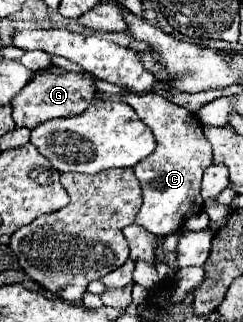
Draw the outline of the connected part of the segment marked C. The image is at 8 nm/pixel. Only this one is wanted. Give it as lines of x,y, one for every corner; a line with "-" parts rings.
101,95
103,99
119,99
135,109
139,119
153,131
157,147
155,151
135,165
135,175
143,187
143,205
137,213
135,223
155,233
157,237
171,235
181,229
181,225
191,217
201,213
201,177
203,171
213,163
211,145
203,135
199,119
187,109
171,103
163,95

